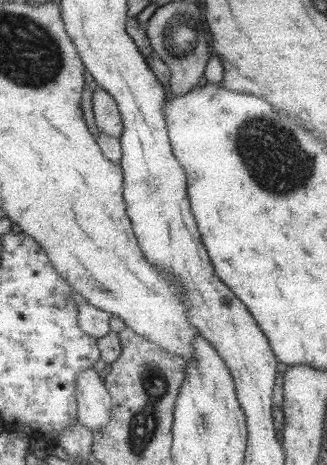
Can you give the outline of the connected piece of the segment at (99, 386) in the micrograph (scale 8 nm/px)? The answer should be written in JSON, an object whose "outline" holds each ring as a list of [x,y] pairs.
{"outline":[[[92,368],[81,370],[76,376],[76,418],[92,433],[111,420],[110,396],[99,375]]]}

